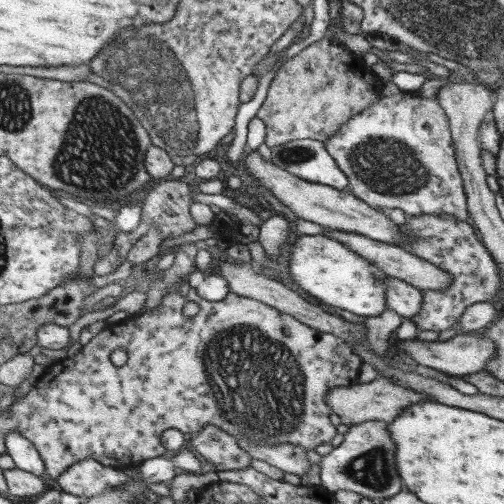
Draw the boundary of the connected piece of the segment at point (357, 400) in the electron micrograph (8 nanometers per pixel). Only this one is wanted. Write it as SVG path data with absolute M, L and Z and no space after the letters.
M379 377L367 383L357 383L344 387L335 387L327 394L327 405L331 407L333 414L337 414L341 424L359 424L369 420L379 422L391 422L403 408L421 401L429 401L425 394L413 392L410 388L403 388L396 384L396 380L389 380L388 377Z

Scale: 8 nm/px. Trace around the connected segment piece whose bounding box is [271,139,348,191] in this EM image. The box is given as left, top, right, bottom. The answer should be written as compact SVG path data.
M303 139L279 144L271 149L271 160L301 180L329 185L341 191L347 189L347 175L335 163L322 141Z

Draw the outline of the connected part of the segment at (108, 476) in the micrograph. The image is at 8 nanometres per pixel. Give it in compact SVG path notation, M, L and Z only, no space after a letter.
M87 459L77 461L77 464L70 467L57 481L61 490L84 500L105 493L109 487L127 485L127 482L133 482L133 478L129 478L122 469Z

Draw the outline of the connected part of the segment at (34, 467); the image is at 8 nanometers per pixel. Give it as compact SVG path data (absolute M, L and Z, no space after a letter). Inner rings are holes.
M11 431L7 436L8 455L16 467L31 472L35 476L43 476L46 473L46 465L37 447L19 431Z

